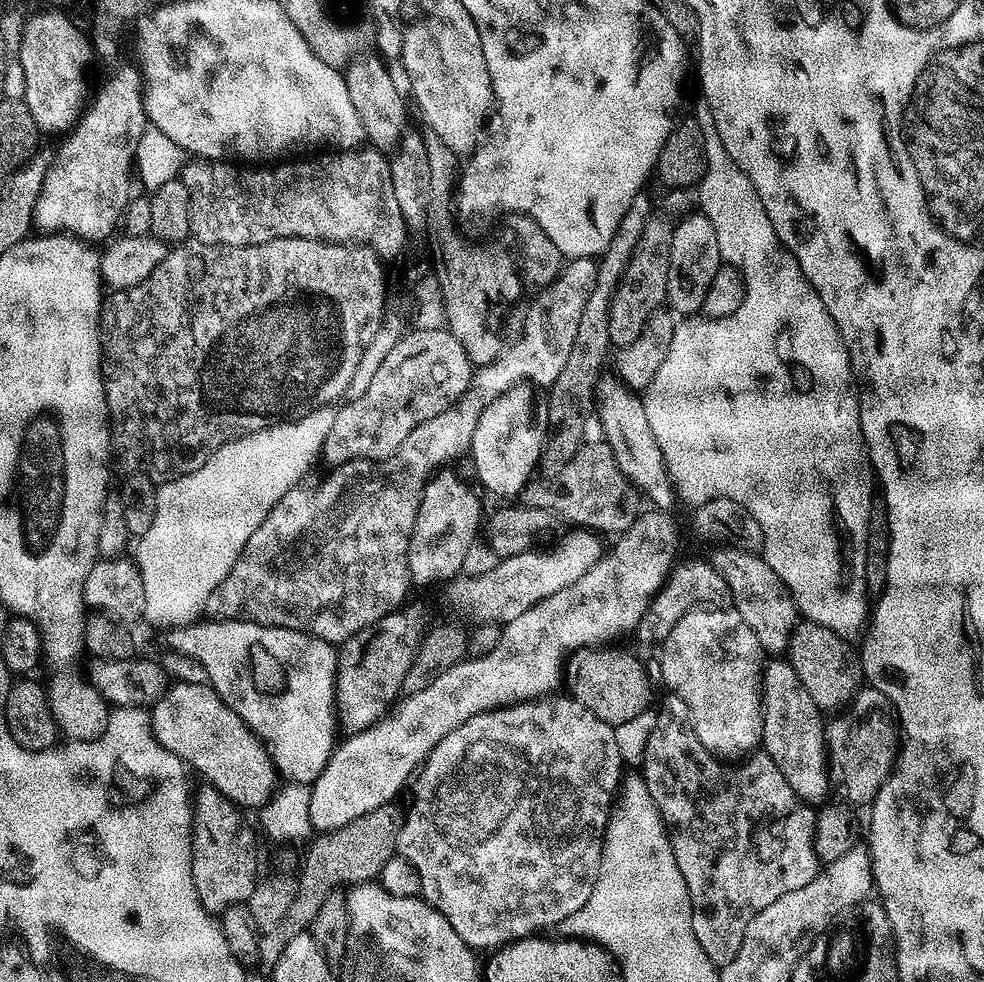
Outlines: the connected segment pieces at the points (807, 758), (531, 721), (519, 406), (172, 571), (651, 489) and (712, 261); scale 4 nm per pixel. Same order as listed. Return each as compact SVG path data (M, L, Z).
M772 658L763 665L760 674L760 699L764 714L763 751L782 770L786 782L799 789L800 779L812 780L816 788L828 788L830 781L826 775L825 742L822 735L822 710L799 681L794 667L784 658Z
M548 694L543 698L533 698L530 700L522 700L519 703L509 704L502 708L492 708L488 712L479 712L470 717L466 722L462 722L454 730L450 730L450 734L446 734L446 738L442 738L442 742L438 742L438 750L433 750L428 758L442 758L436 760L434 764L438 766L436 770L440 772L444 766L448 772L462 756L464 748L468 746L468 742L474 736L474 724L498 724L500 728L500 744L506 750L506 768L500 768L500 776L494 788L488 790L466 790L464 786L464 808L458 808L458 820L454 822L454 828L448 830L450 836L444 836L448 850L444 852L444 862L440 862L440 866L422 866L420 868L414 866L414 862L407 862L409 867L415 870L417 878L420 880L419 895L428 901L431 908L436 908L442 914L442 918L446 918L446 922L450 922L450 926L454 926L454 934L458 934L458 938L462 938L462 942L466 942L468 947L473 950L481 950L480 948L488 948L487 950L495 950L505 944L511 944L514 940L523 940L526 936L534 936L543 933L544 928L552 928L563 925L566 918L570 918L570 914L574 914L578 910L582 910L582 906L586 906L586 902L590 902L590 894L594 894L596 889L596 879L600 873L600 863L604 857L604 833L608 831L608 821L614 812L614 797L621 791L622 781L626 776L626 765L623 758L619 756L618 745L615 742L615 727L613 725L602 722L602 718L598 718L592 713L581 700L573 698L571 695L556 696L560 694Z
M521 382L499 396L491 397L474 429L470 457L476 463L476 476L481 486L496 496L519 497L539 465L546 432L541 425L540 428L536 425L531 391L533 389L527 383Z
M329 406L319 408L310 414L306 414L300 420L285 420L283 424L275 424L269 428L258 430L249 436L243 436L237 440L232 440L229 444L220 447L210 459L202 465L198 470L194 470L194 474L183 476L177 480L171 480L169 484L159 485L156 493L156 513L154 514L154 522L150 526L150 530L146 530L146 534L139 537L136 548L136 556L134 563L139 568L144 587L145 610L143 619L145 621L157 624L160 630L170 628L181 628L184 624L195 624L204 616L204 607L206 606L206 598L210 598L210 594L214 594L217 586L226 578L226 574L230 574L230 566L234 566L234 562L238 558L238 554L246 546L246 542L250 538L250 534L254 534L254 530L258 530L258 526L262 526L262 522L266 518L266 514L270 514L270 510L282 498L282 494L286 494L286 490L290 490L295 484L301 483L305 479L304 476L312 468L312 463L324 451L324 443L330 434L330 426L334 426L334 418L336 417L336 408Z
M622 386L608 388L598 400L598 414L600 412L600 428L605 444L614 450L614 458L622 470L622 474L645 497L653 500L655 507L668 510L674 501L672 478L668 474L668 467L664 461L662 450L658 446L658 438L654 438L654 430L650 430L650 418L643 399L635 393L629 392Z
M689 214L675 221L670 242L670 274L668 275L667 307L677 317L692 318L703 309L706 290L710 290L710 282L714 282L714 274L722 267L722 257L718 250L718 237L714 235L714 226L703 214Z

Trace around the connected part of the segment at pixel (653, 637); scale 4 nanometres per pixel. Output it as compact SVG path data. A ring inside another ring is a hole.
M690 560L679 561L669 572L662 587L652 597L648 610L643 612L634 632L644 644L659 645L670 634L679 618L682 618L697 607L727 607L731 601L729 587L716 570L711 561Z

